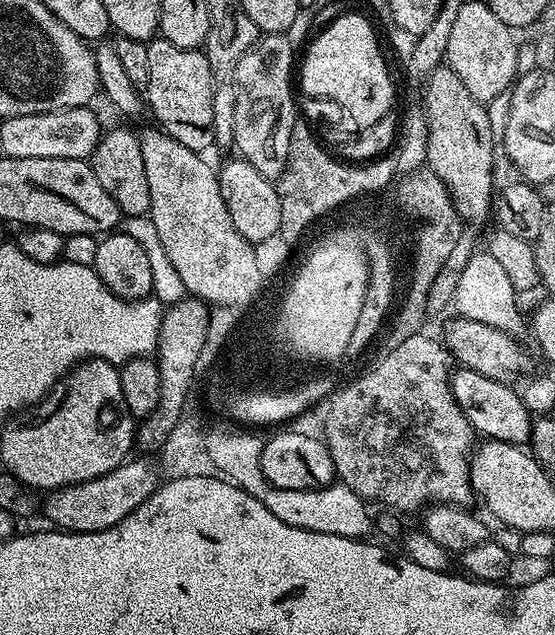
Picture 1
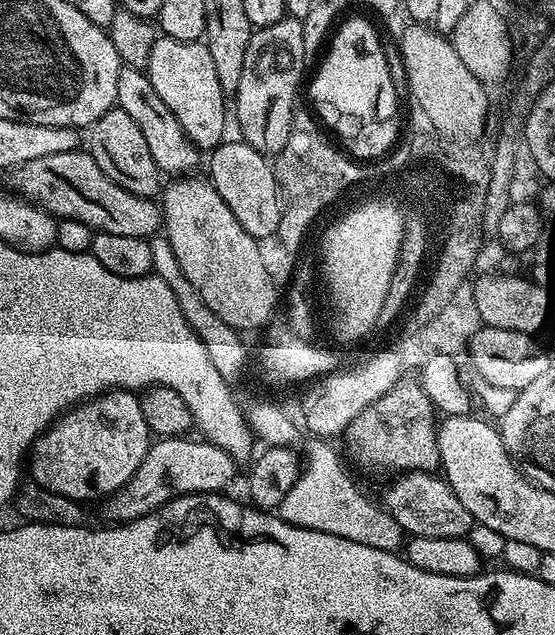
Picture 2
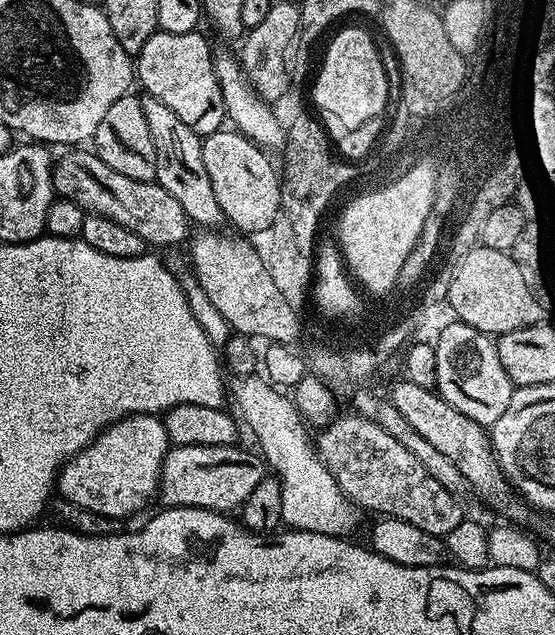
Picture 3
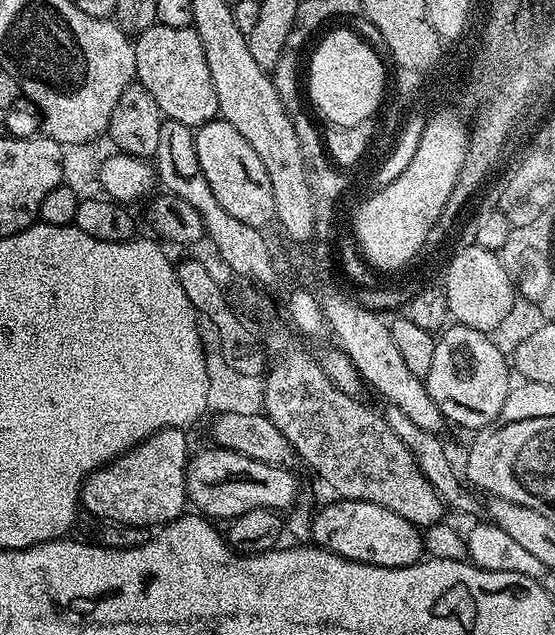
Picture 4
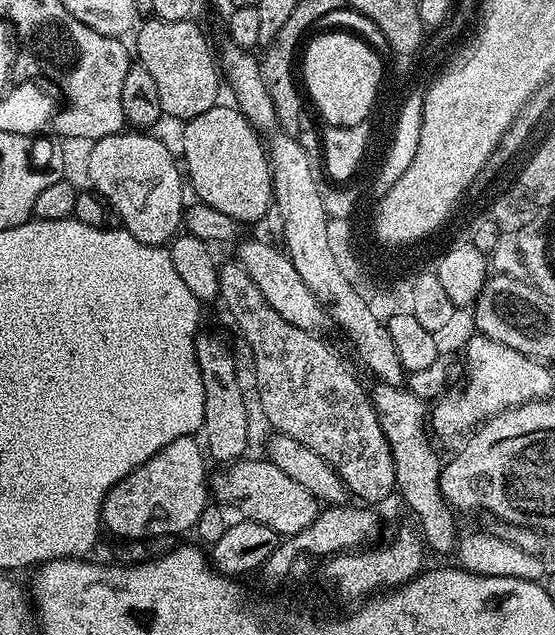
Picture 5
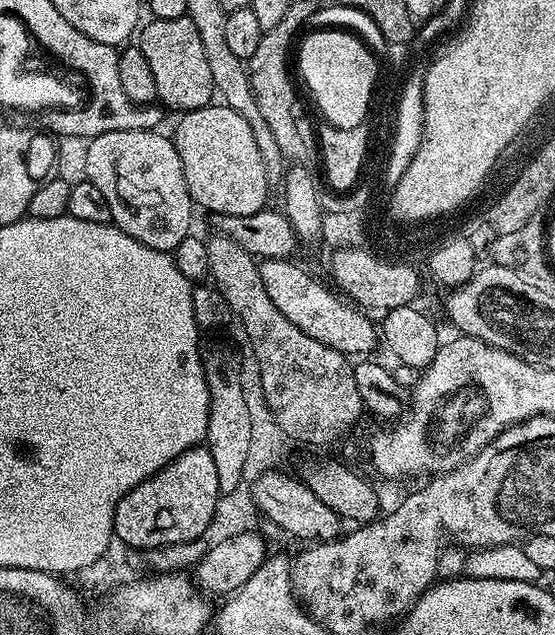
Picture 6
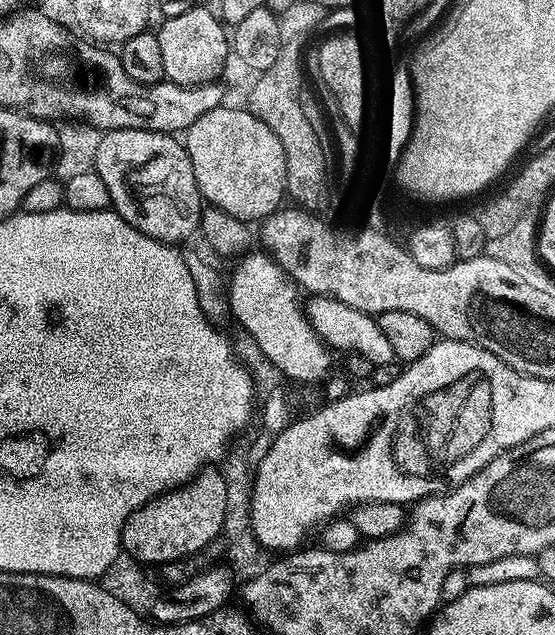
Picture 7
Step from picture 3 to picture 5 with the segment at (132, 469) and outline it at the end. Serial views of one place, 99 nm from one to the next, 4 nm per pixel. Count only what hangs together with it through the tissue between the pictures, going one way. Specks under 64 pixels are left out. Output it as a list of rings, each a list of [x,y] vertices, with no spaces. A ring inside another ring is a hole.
[[[195,435],[174,438],[159,452],[154,454],[142,466],[138,466],[126,478],[117,482],[106,494],[100,518],[105,529],[108,528],[121,541],[144,540],[160,534],[172,534],[179,537],[182,532],[188,532],[200,520],[208,500],[210,504],[210,484],[204,480],[205,449]]]

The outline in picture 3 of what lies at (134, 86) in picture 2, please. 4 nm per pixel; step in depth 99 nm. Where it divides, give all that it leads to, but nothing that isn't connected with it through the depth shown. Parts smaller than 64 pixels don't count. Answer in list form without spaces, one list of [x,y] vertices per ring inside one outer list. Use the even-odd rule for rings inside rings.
[[[140,96],[142,114],[146,114],[146,126],[150,126],[150,138],[154,138],[156,155],[156,183],[164,187],[186,210],[189,221],[204,230],[219,229],[225,223],[222,206],[214,198],[214,186],[210,186],[210,174],[206,174],[206,162],[202,162],[202,138],[170,106],[162,106],[158,98]]]

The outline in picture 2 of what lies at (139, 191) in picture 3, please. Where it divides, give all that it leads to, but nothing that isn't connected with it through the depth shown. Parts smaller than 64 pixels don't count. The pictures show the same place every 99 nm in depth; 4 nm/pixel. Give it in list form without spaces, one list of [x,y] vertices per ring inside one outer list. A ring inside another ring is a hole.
[[[87,150],[46,154],[46,158],[34,158],[30,162],[11,169],[10,176],[12,176],[13,186],[17,188],[13,189],[23,199],[37,204],[44,212],[59,219],[86,222],[86,226],[90,226],[93,233],[105,232],[106,234],[126,234],[130,238],[139,236],[152,238],[161,231],[161,205],[155,199],[130,194],[130,190],[122,190],[122,186],[110,182],[110,178],[102,174],[98,162],[94,162],[94,158]]]

